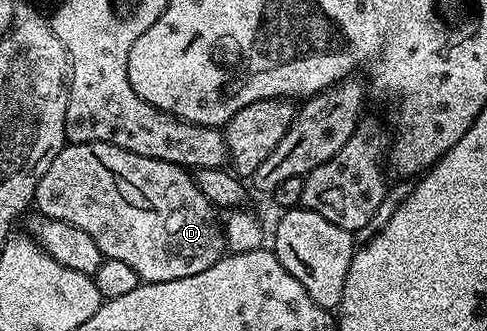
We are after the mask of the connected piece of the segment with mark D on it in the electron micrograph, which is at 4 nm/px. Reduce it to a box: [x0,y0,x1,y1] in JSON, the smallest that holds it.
[35,141,226,283]

